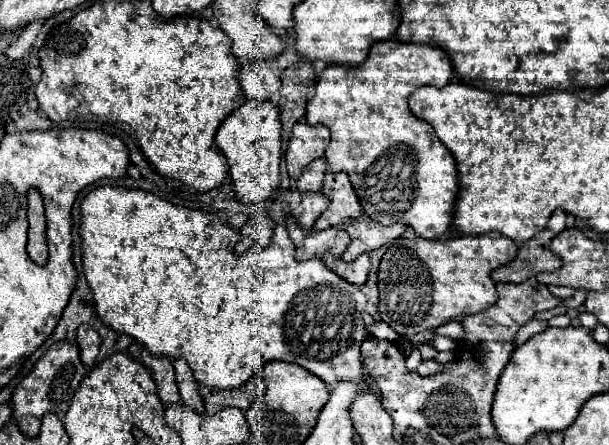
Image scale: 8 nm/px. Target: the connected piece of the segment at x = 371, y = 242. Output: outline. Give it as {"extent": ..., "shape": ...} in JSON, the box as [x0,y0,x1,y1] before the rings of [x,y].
{"extent":[343,216,407,262],"shape":[[[361,216],[359,220],[345,220],[343,226],[347,234],[351,236],[351,244],[343,252],[343,260],[347,262],[355,260],[363,252],[371,252],[379,246],[385,246],[387,242],[399,238],[407,230],[405,224],[385,226],[385,224],[371,220],[369,216]]]}

